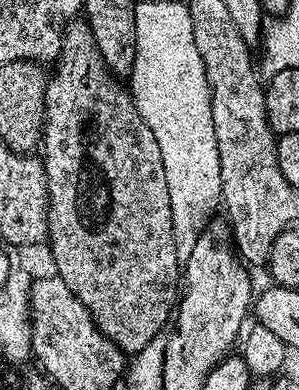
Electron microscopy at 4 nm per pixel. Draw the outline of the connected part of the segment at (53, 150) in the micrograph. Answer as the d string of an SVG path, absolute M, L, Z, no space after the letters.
M73 19L67 22L66 28L63 30L60 39L60 55L54 62L54 68L51 70L48 86L46 87L46 95L44 96L44 132L42 134L42 160L44 170L46 171L46 179L48 180L48 239L47 244L52 245L52 261L56 264L54 269L55 276L61 277L66 283L66 287L70 287L70 291L74 291L74 295L78 295L78 299L82 299L82 303L92 313L94 323L100 329L100 333L104 337L109 337L120 350L126 355L134 355L138 351L142 351L142 347L146 347L154 338L161 336L165 331L164 324L169 324L170 318L173 316L174 310L178 305L178 294L182 289L182 262L176 244L174 243L174 227L172 226L172 208L170 207L170 187L166 187L166 167L162 167L162 151L158 151L158 139L154 139L154 131L150 131L150 127L146 127L146 119L142 119L142 115L138 111L136 101L133 99L129 86L123 80L117 79L108 64L102 59L102 51L98 51L98 43L94 41L94 35L87 20Z

